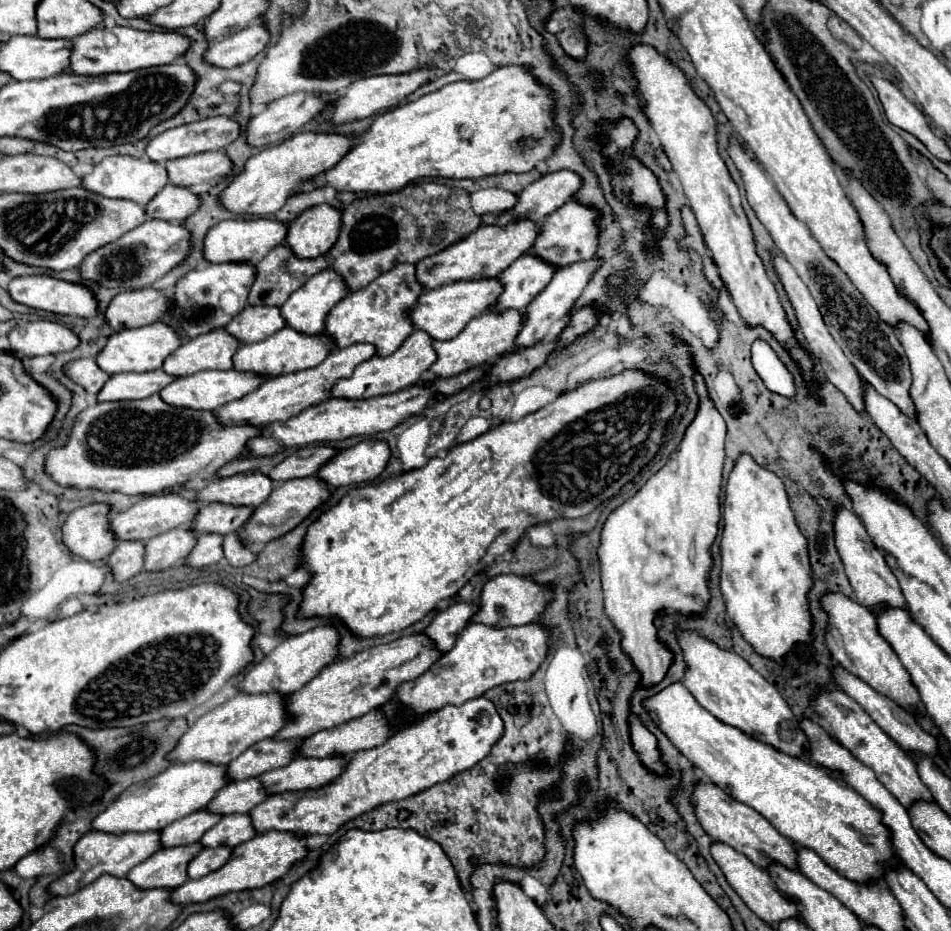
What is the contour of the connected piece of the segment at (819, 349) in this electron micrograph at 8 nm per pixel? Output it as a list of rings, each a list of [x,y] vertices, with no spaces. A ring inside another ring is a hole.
[[[776,256],[776,258],[774,258],[774,270],[776,270],[776,274],[780,276],[780,280],[782,280],[782,284],[784,284],[784,290],[786,290],[786,294],[788,294],[788,298],[790,298],[794,310],[796,310],[796,320],[798,320],[798,326],[800,326],[800,330],[802,330],[806,342],[808,342],[810,352],[812,352],[816,358],[820,358],[818,362],[822,364],[822,370],[824,370],[824,374],[826,374],[826,380],[828,380],[832,386],[836,386],[836,388],[846,396],[846,400],[852,404],[852,408],[854,408],[856,412],[866,414],[866,410],[864,410],[866,404],[864,404],[864,396],[862,396],[862,394],[864,394],[864,380],[858,376],[856,368],[848,362],[848,358],[844,356],[844,352],[840,350],[840,346],[838,346],[838,344],[834,342],[834,338],[830,336],[830,332],[828,332],[828,328],[826,328],[826,324],[824,324],[824,320],[822,320],[820,308],[818,308],[818,304],[814,302],[810,290],[806,288],[806,284],[800,280],[800,276],[796,274],[796,270],[790,266],[790,262],[788,262],[784,256]]]

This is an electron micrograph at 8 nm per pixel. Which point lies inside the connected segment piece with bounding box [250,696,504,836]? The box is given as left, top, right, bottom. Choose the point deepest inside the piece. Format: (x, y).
(455, 738)

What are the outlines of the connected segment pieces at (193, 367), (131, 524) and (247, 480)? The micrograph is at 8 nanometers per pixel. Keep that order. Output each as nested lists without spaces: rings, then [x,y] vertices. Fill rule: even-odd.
[[[216,328],[210,330],[208,334],[200,334],[200,338],[186,340],[178,350],[174,350],[166,360],[164,360],[164,370],[172,376],[188,376],[200,370],[230,370],[234,366],[232,356],[240,348],[240,342],[236,336],[228,334],[226,328]]]
[[[154,494],[154,496],[144,496],[140,502],[136,502],[126,512],[114,514],[110,518],[110,528],[118,540],[146,542],[148,538],[154,538],[172,528],[192,524],[192,518],[196,518],[196,514],[198,514],[198,502],[194,498],[186,498],[180,494]]]
[[[236,474],[208,484],[196,492],[198,502],[222,502],[236,506],[260,506],[264,498],[274,490],[274,480],[268,474]]]

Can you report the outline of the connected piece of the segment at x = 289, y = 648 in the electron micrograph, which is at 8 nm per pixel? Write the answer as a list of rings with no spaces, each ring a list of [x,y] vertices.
[[[318,626],[298,636],[284,638],[274,652],[270,652],[262,662],[254,664],[244,678],[240,680],[240,690],[246,694],[260,694],[260,692],[282,692],[292,694],[302,690],[312,678],[316,678],[326,666],[334,664],[340,654],[340,632],[336,626]]]

